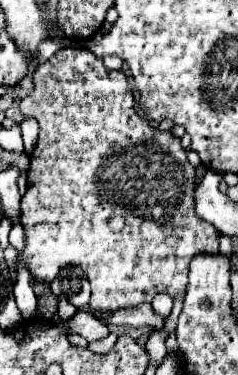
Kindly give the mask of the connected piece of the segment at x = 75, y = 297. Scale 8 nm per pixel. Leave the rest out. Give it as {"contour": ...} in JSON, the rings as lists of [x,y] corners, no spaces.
{"contour":[[[65,267],[59,271],[57,279],[51,281],[51,291],[59,299],[67,299],[79,309],[85,307],[89,301],[89,281],[85,277],[85,271],[79,267]]]}

